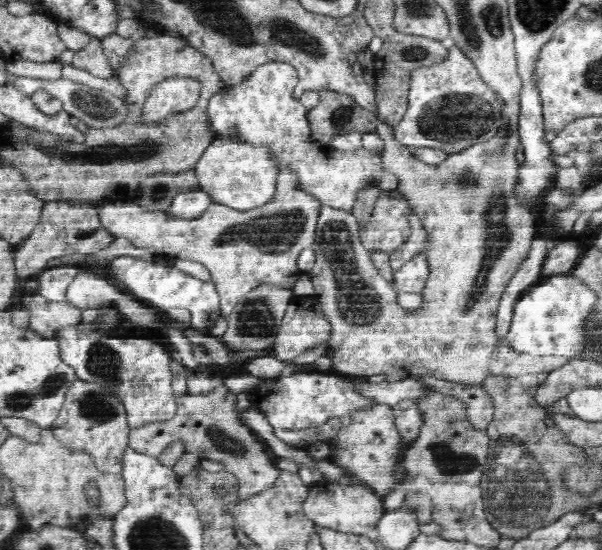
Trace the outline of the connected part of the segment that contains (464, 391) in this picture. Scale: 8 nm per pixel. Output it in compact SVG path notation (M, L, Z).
M417 375L415 379L435 391L457 398L465 406L465 420L477 432L485 432L493 417L493 402L478 384L461 383L435 377L434 375Z

